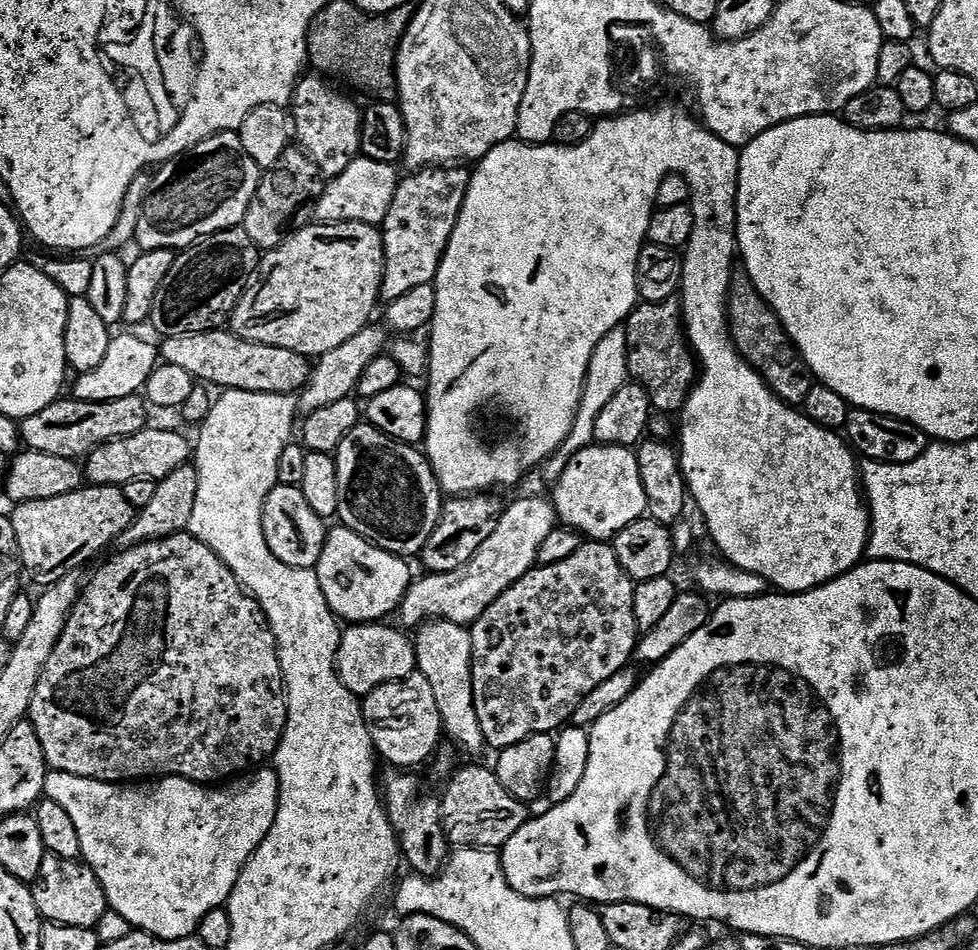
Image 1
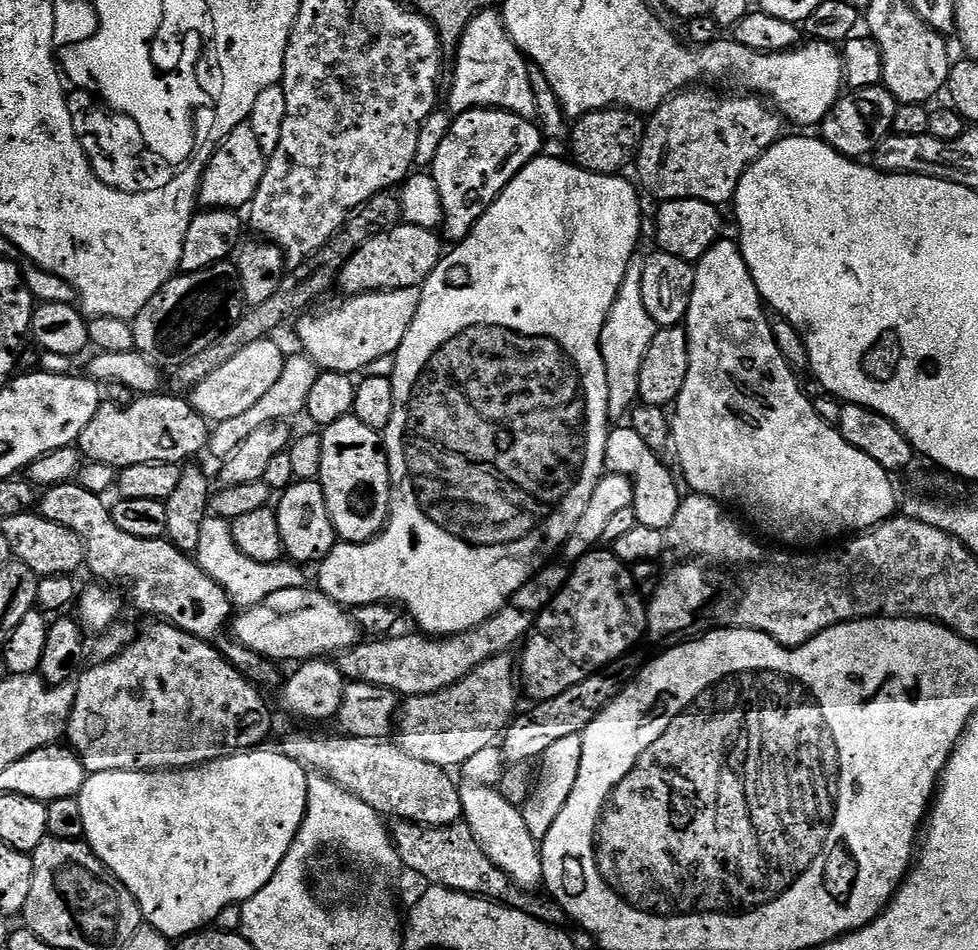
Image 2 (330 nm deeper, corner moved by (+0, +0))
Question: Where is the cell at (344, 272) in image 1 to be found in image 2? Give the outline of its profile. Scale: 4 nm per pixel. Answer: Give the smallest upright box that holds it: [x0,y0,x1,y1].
[339,222,442,296]

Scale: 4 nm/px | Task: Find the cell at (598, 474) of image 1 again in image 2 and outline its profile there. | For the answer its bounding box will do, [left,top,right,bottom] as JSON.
[604,426,682,530]

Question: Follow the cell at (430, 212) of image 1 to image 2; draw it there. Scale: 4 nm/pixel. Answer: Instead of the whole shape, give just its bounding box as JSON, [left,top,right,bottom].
[430,108,542,242]

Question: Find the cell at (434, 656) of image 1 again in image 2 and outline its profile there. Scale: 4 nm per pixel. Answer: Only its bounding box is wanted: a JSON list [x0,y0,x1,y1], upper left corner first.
[460,784,544,890]

